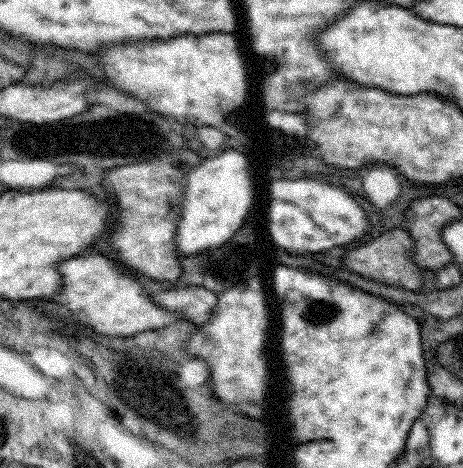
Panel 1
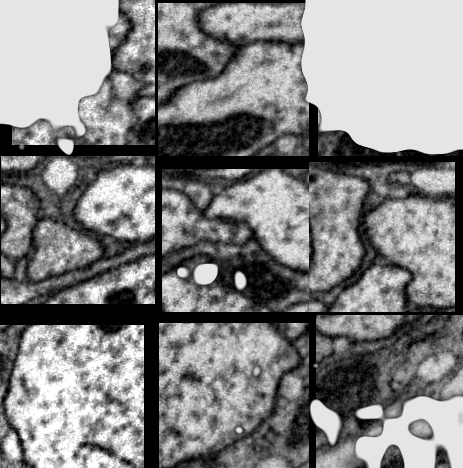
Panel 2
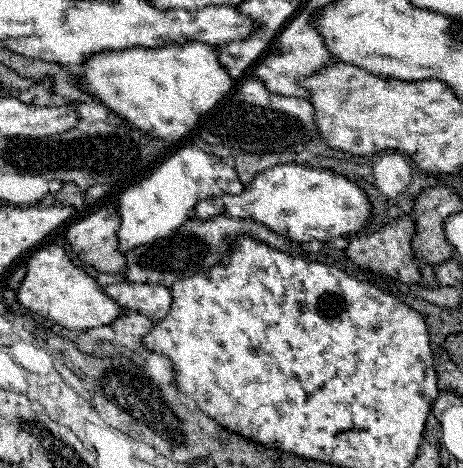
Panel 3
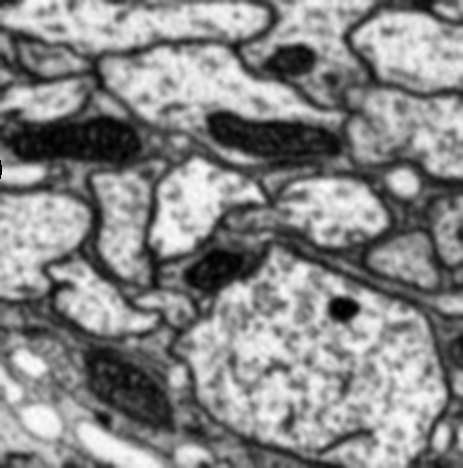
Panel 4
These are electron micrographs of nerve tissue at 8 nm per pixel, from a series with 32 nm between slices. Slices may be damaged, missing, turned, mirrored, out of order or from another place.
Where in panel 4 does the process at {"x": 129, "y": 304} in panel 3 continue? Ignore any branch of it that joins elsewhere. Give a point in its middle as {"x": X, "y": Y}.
{"x": 177, "y": 309}

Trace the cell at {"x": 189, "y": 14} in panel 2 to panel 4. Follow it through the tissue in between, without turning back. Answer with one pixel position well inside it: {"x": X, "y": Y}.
{"x": 309, "y": 45}

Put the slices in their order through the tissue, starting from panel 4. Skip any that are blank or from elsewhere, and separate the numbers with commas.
4, 2, 1, 3

